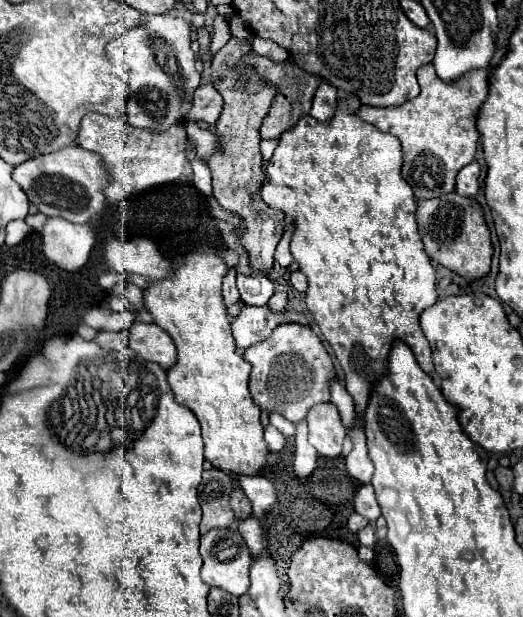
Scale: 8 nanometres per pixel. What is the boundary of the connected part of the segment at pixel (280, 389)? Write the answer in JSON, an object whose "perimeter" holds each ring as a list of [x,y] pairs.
{"perimeter":[[[284,323],[284,325],[276,327],[276,331],[268,337],[268,341],[260,341],[260,343],[248,347],[246,353],[244,353],[244,359],[252,365],[250,393],[252,393],[252,399],[256,401],[256,405],[262,407],[262,411],[280,413],[288,421],[298,423],[300,419],[306,417],[310,407],[314,407],[316,403],[330,401],[330,383],[336,377],[336,369],[332,365],[332,359],[330,359],[326,347],[322,345],[320,337],[308,325]]]}

